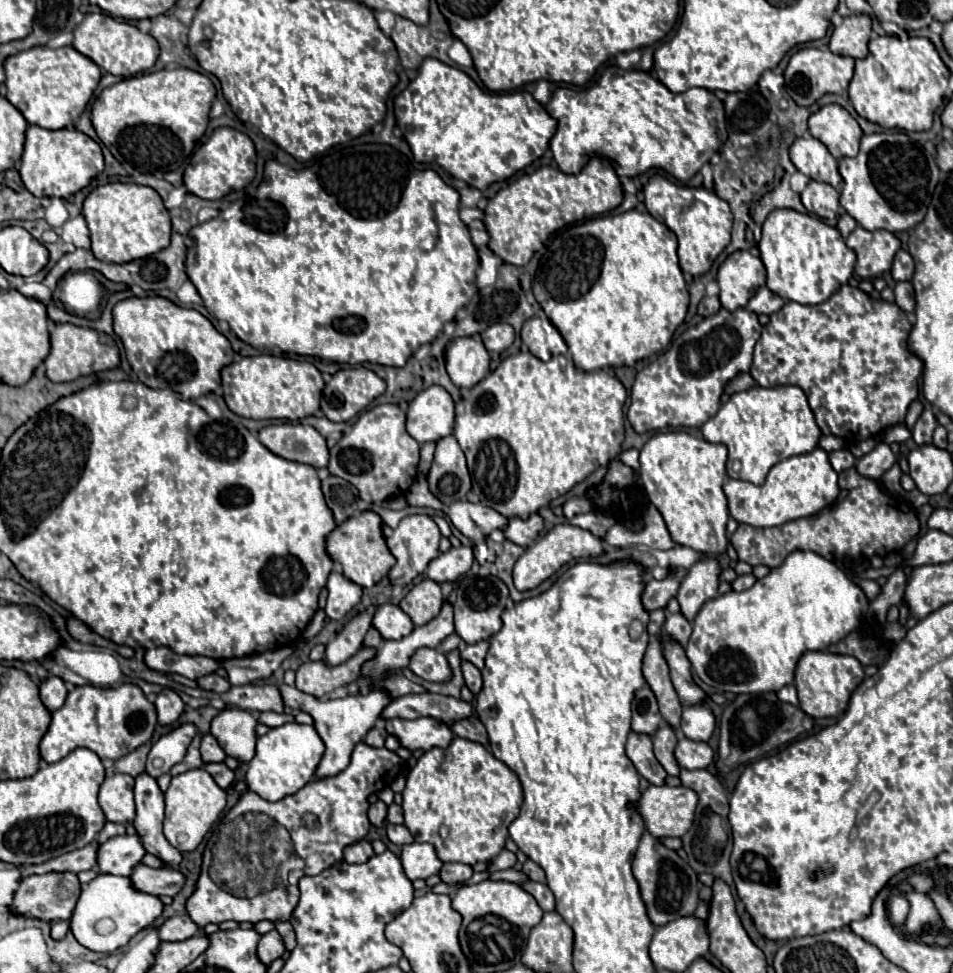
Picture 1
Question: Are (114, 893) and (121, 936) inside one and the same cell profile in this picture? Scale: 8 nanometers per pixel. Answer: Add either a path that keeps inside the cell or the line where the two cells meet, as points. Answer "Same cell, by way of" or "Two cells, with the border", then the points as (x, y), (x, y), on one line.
Same cell, by way of (125, 921)

